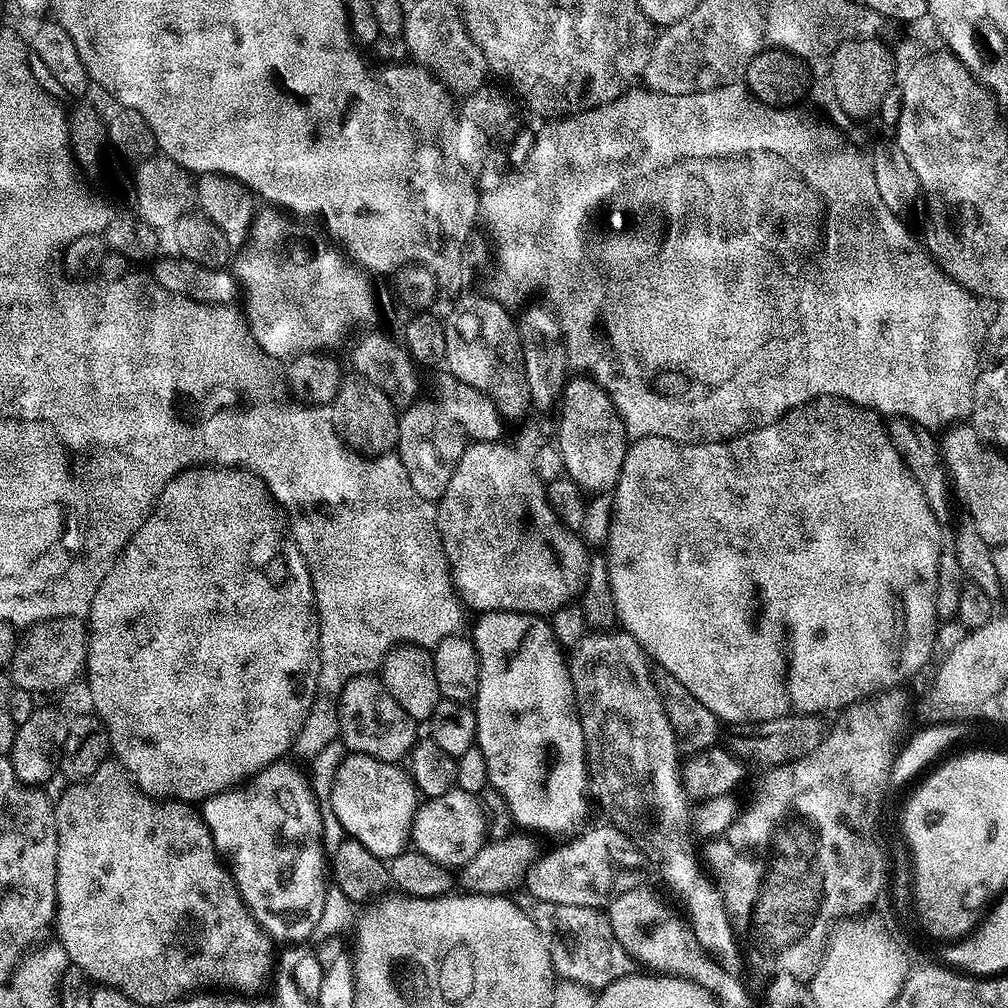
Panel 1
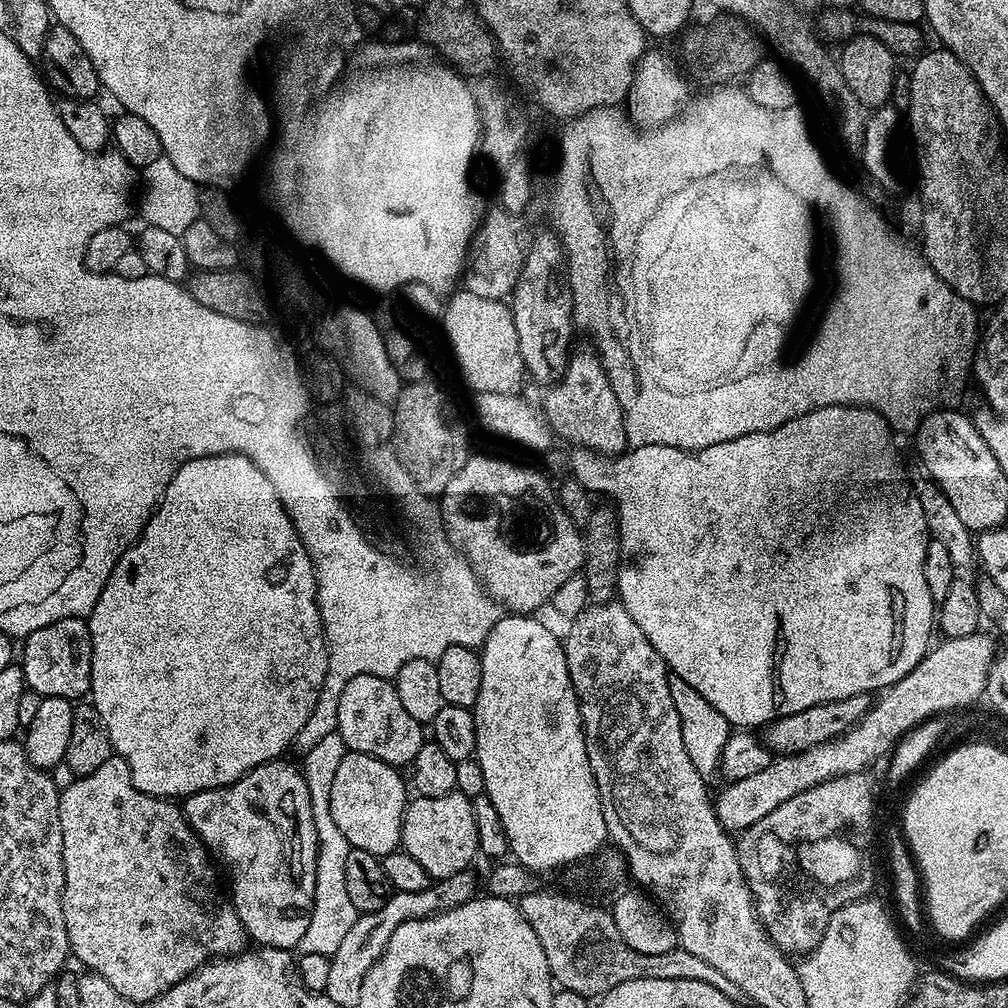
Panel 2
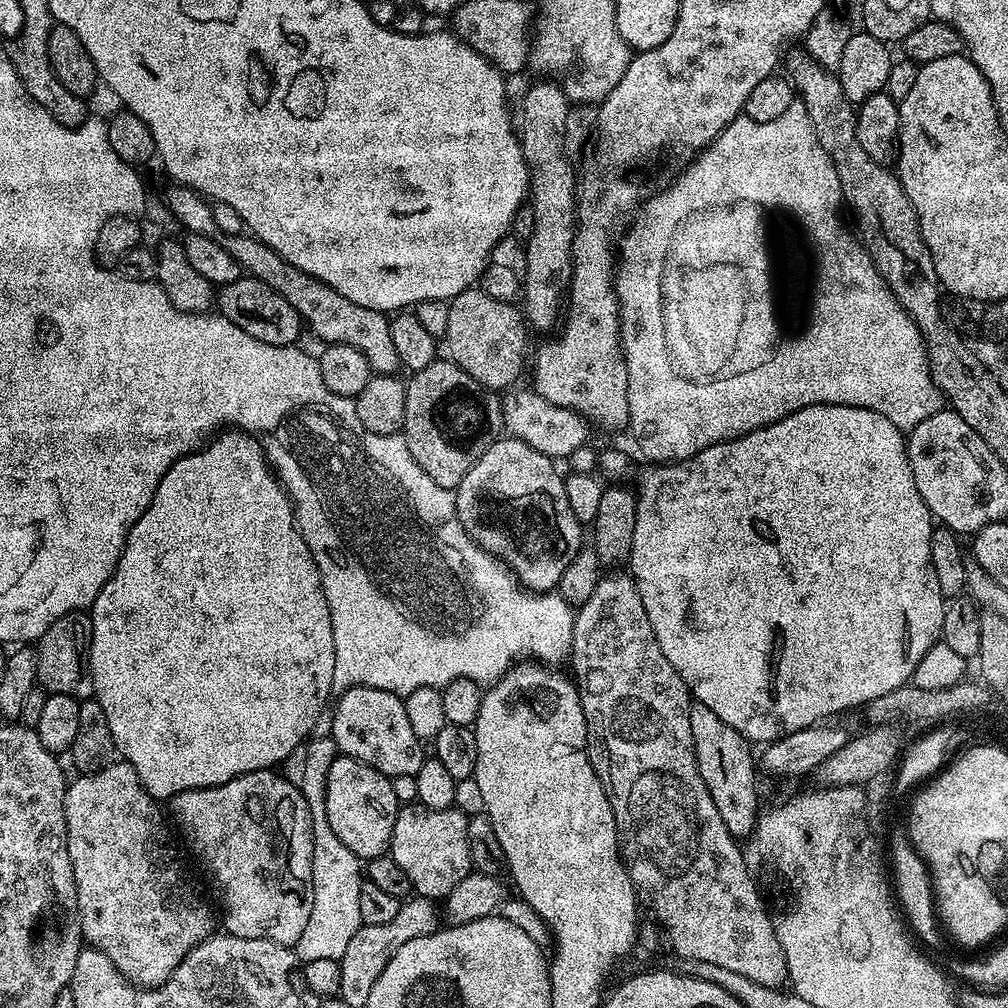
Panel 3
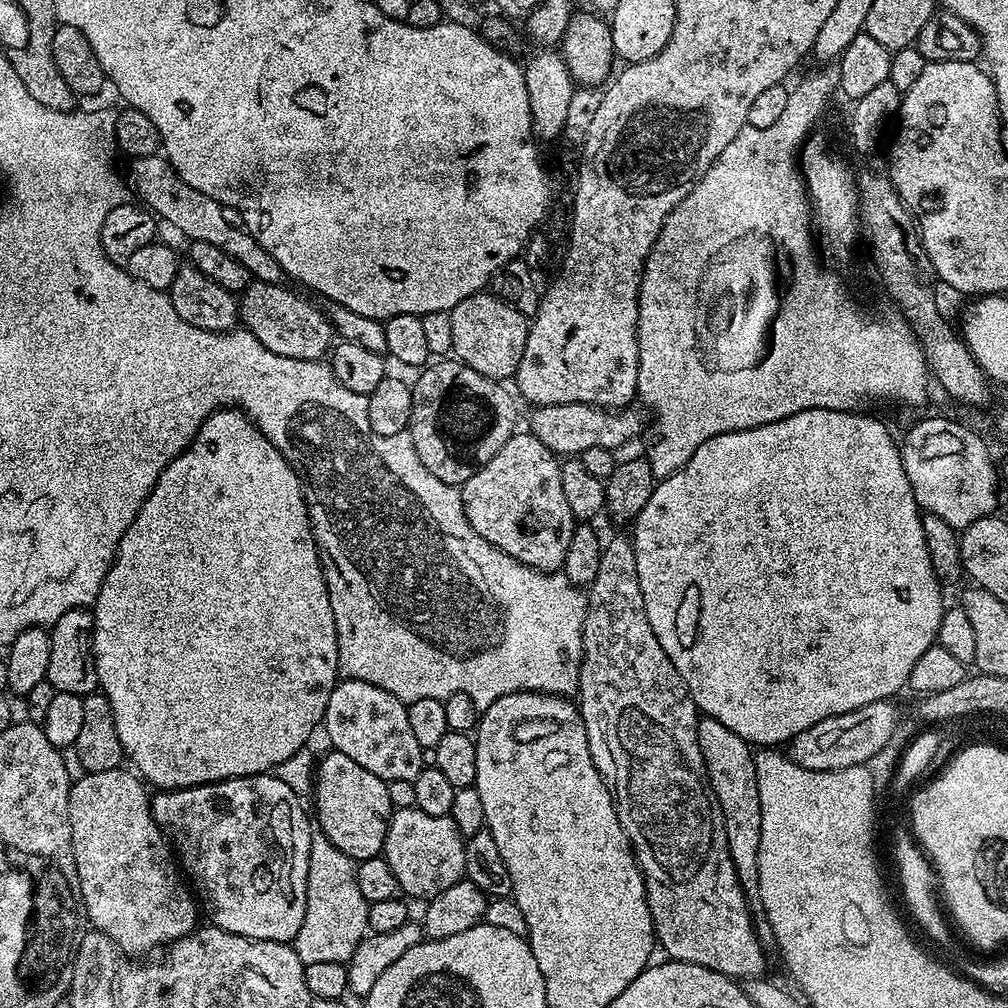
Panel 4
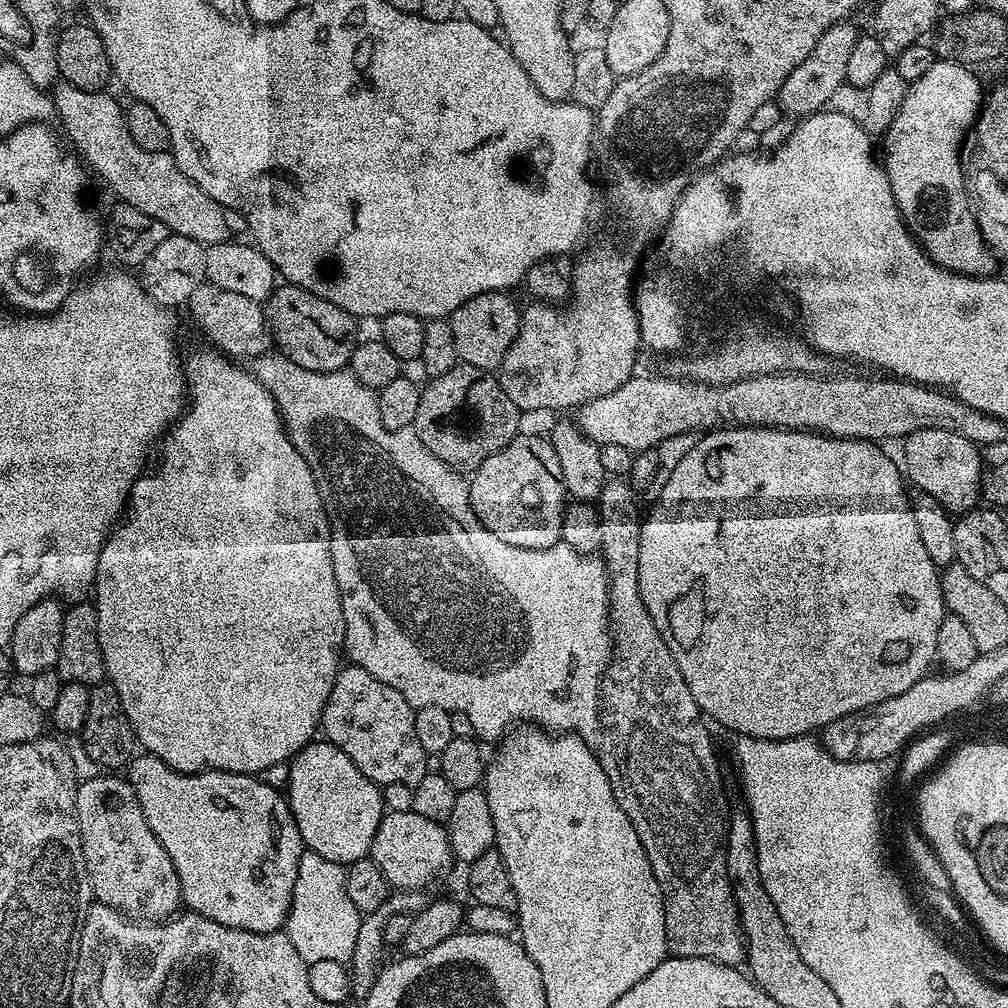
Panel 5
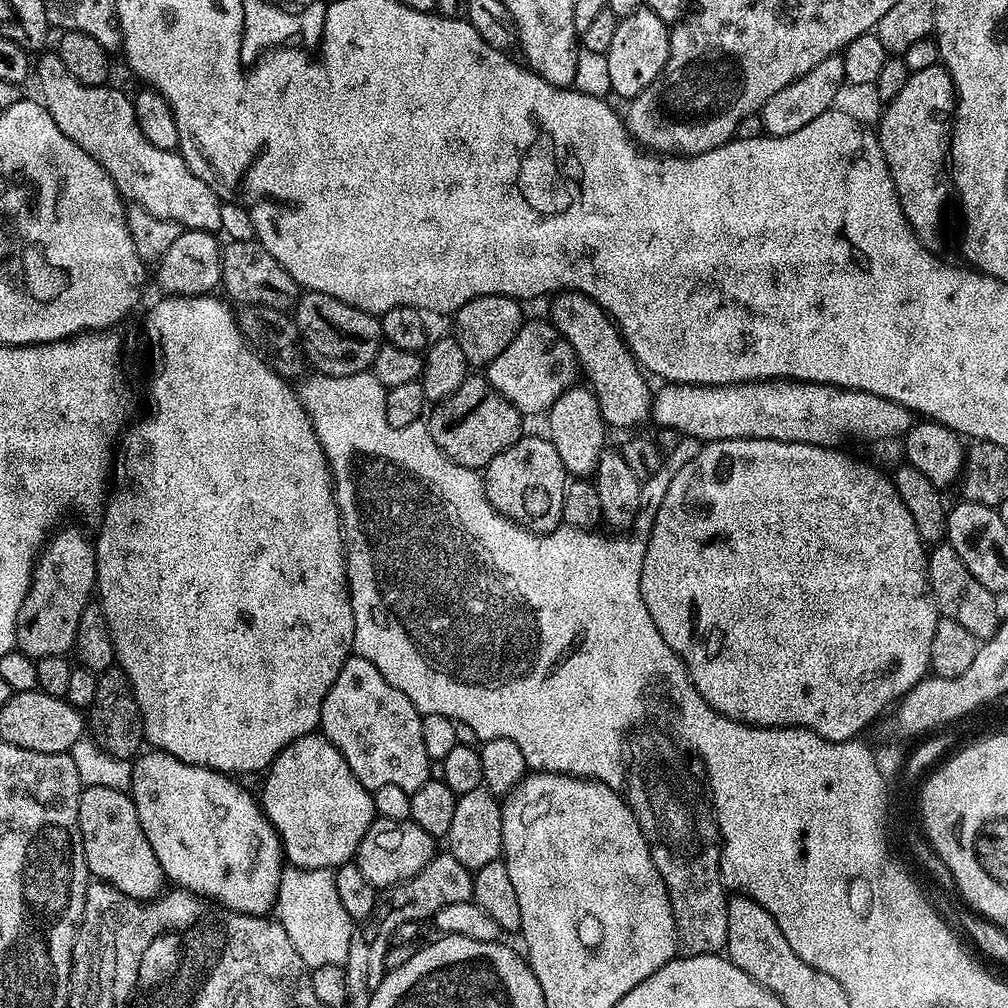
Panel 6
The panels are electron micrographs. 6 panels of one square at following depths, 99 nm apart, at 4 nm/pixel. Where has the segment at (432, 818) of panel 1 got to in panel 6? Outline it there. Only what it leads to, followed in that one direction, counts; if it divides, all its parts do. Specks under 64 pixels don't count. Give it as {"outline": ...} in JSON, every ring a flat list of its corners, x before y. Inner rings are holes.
{"outline":[[373,820,370,830,362,838,356,851,354,862,366,874,366,878,378,890,400,884,404,880,414,878,437,855,437,841,426,830,413,823,412,820]]}

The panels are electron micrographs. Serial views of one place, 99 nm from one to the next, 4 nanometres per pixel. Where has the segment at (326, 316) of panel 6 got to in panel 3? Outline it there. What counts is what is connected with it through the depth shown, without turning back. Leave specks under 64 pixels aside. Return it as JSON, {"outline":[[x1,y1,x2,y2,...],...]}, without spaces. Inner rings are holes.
{"outline":[[242,274,234,282,219,285,214,296,214,308,219,315,226,317,228,323,236,327,237,332,250,334,250,338,258,338,258,342,266,342,273,346,283,344,295,345,302,332,302,321,298,310,278,294,278,290,270,290,266,282,253,276]]}

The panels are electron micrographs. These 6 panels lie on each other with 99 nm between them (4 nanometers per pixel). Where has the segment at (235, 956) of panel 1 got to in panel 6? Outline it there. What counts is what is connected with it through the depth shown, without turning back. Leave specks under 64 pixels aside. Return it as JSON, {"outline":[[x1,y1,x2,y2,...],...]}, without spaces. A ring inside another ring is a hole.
{"outline":[[100,785,85,787,80,793,78,822,88,871,97,881,111,884,123,896,141,902,151,902,165,891,164,871,154,858,150,842,146,842,146,834,142,834,138,810,127,791]]}

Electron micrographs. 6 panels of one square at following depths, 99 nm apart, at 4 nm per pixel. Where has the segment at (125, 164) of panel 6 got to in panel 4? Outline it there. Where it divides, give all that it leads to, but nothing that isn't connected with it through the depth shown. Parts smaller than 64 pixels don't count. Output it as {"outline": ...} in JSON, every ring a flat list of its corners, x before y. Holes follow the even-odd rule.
{"outline":[[157,154,141,160,132,160,130,166,132,166,132,176,136,179,136,192,141,196,139,199,163,223,165,220,170,227,177,228,185,236,185,241,210,242,210,246,218,246,218,250,226,250,230,258,238,258,238,262,246,266,252,280,279,284,285,279,282,266,278,266,278,262,274,262,274,258,270,258,270,254,262,250,259,242,243,227,235,223,228,224,229,213,226,209,218,202,214,202,214,198,202,194,202,190,194,190,194,186,185,182,163,155]]}

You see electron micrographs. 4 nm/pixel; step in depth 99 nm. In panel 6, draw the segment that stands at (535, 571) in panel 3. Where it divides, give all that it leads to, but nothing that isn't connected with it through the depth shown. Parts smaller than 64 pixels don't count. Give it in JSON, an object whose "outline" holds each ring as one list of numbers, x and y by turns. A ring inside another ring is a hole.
{"outline":[[543,435,527,436,514,441,483,469,484,493,490,506,505,519,529,532,547,534,562,524,560,515,566,473,562,458,558,458,558,450,554,450,551,440]]}

